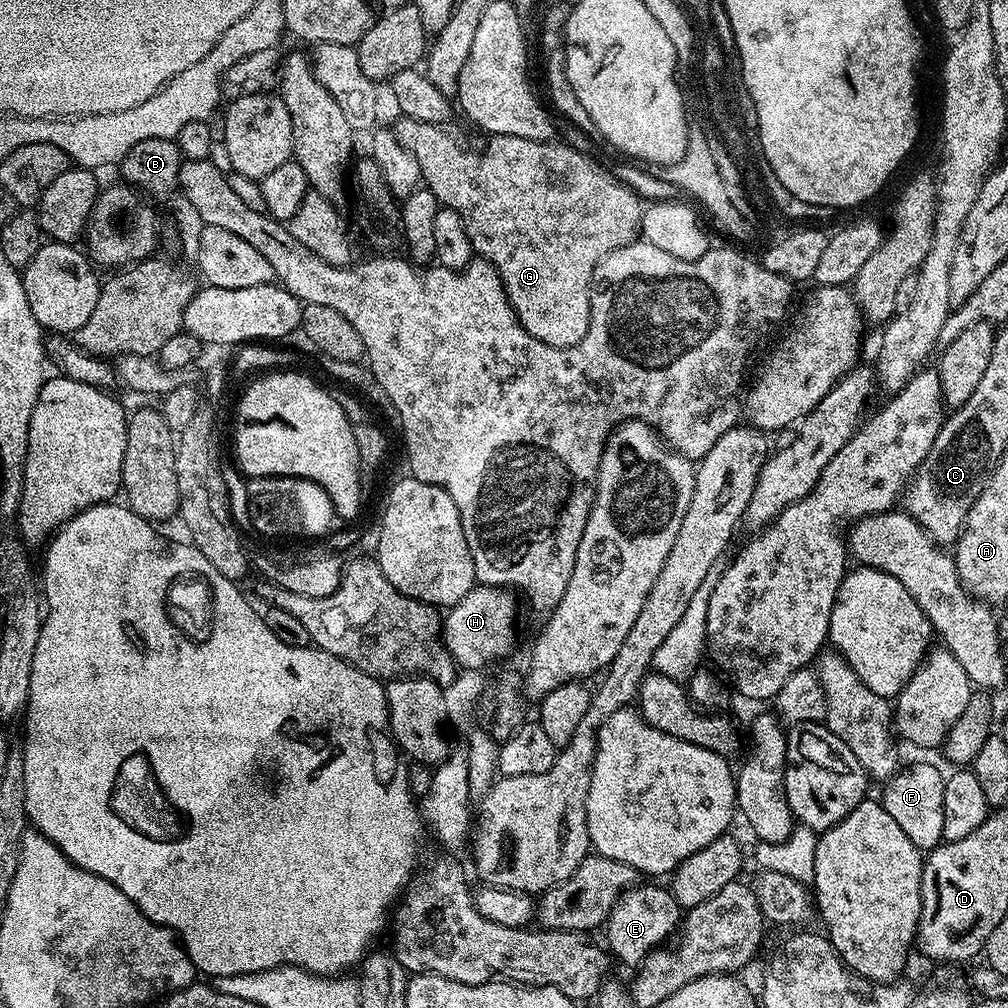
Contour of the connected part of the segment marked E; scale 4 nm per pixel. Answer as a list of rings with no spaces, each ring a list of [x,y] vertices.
[[[644,882],[635,888],[628,889],[618,898],[614,910],[608,916],[606,931],[608,931],[608,944],[606,948],[613,957],[616,956],[624,964],[639,965],[641,960],[656,948],[665,943],[664,940],[677,931],[682,919],[680,903],[672,896],[667,887],[659,888],[659,883]]]

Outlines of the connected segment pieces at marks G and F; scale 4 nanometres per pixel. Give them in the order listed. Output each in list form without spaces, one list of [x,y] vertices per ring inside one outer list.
[[[400,116],[394,124],[394,131],[398,142],[418,158],[418,166],[421,173],[426,174],[427,187],[436,196],[437,205],[454,210],[464,220],[464,225],[468,231],[468,237],[472,243],[473,253],[479,259],[488,260],[498,270],[498,274],[504,283],[504,289],[508,295],[510,306],[518,318],[518,322],[528,331],[531,336],[546,342],[546,346],[555,348],[569,348],[582,338],[586,338],[588,327],[592,325],[592,307],[590,306],[590,282],[594,274],[594,266],[606,254],[618,250],[627,244],[633,244],[641,235],[640,214],[642,211],[642,200],[639,196],[628,188],[622,181],[613,175],[608,168],[604,169],[602,165],[595,164],[593,157],[586,153],[579,153],[578,150],[570,146],[553,142],[552,140],[531,140],[530,138],[514,138],[513,136],[492,136],[489,144],[485,148],[471,148],[464,144],[460,136],[455,136],[444,124],[431,124],[430,122],[418,122],[409,116]]]
[[[918,762],[906,769],[897,771],[891,780],[885,783],[880,803],[884,809],[905,831],[906,836],[923,852],[931,851],[943,841],[943,791],[945,775],[938,767],[928,762]]]

